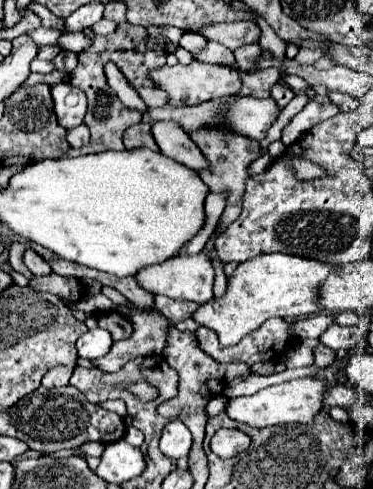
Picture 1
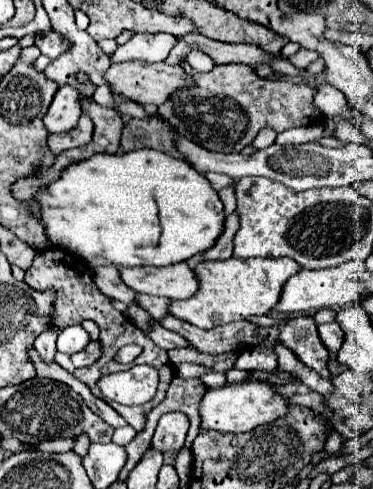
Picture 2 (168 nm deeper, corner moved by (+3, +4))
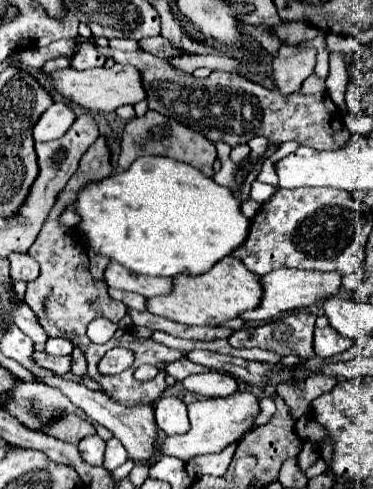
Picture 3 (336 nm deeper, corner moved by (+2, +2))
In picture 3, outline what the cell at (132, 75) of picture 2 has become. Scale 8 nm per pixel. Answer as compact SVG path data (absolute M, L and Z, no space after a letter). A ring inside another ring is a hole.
M114 65L112 69L100 67L100 69L86 69L86 71L76 71L72 67L68 67L68 69L44 73L44 75L50 79L52 87L64 99L68 99L68 101L72 101L72 103L76 103L88 111L110 113L110 111L116 111L118 107L122 107L126 103L134 105L134 103L146 99L144 87L140 85L140 71L132 69L132 65Z

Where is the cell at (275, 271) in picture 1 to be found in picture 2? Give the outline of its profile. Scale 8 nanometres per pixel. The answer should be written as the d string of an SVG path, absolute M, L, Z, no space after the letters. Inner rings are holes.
M237 259L227 261L199 261L195 273L199 275L201 287L191 299L173 301L169 313L189 321L201 329L211 329L231 321L249 319L253 315L267 315L279 303L279 291L283 283L301 267L293 259Z

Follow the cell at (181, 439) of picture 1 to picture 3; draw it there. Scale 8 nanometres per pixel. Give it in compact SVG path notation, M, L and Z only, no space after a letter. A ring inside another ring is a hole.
M160 397L156 401L156 423L164 435L182 435L188 431L188 413L178 397Z

